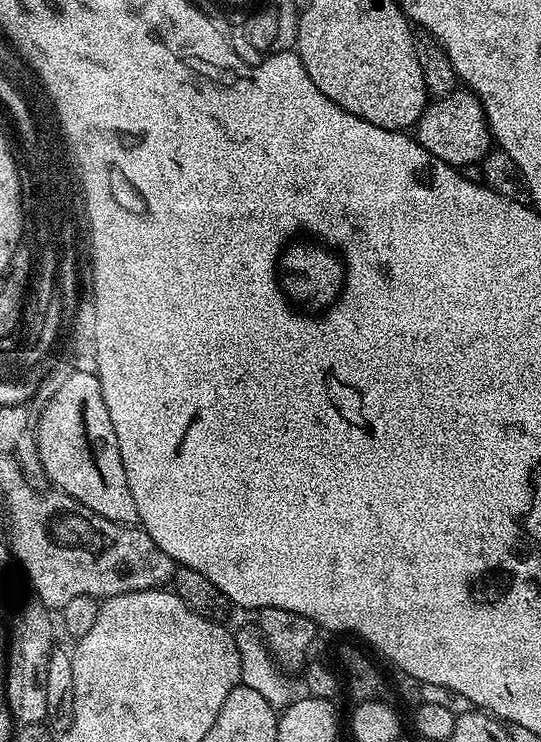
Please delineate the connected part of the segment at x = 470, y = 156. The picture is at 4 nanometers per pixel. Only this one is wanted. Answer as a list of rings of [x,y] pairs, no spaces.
[[[467,90],[451,92],[449,96],[441,96],[435,102],[429,103],[420,120],[414,126],[414,139],[434,158],[453,166],[466,164],[480,164],[483,158],[493,147],[492,130],[488,126],[488,119],[484,113],[484,107],[480,105],[480,97]]]

